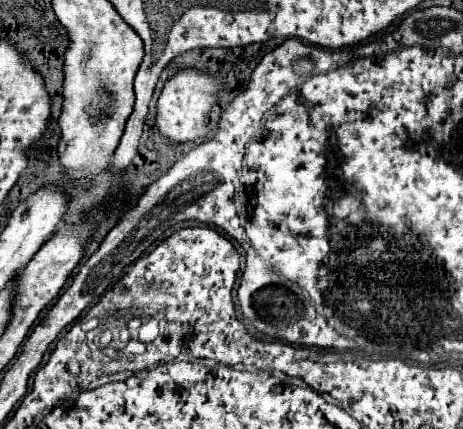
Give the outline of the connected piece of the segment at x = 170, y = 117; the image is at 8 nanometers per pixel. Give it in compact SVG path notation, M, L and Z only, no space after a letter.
M179 71L163 87L157 101L157 127L163 137L173 143L203 141L209 137L207 121L211 119L211 109L215 105L215 95L221 91L221 81L207 75L205 71Z

